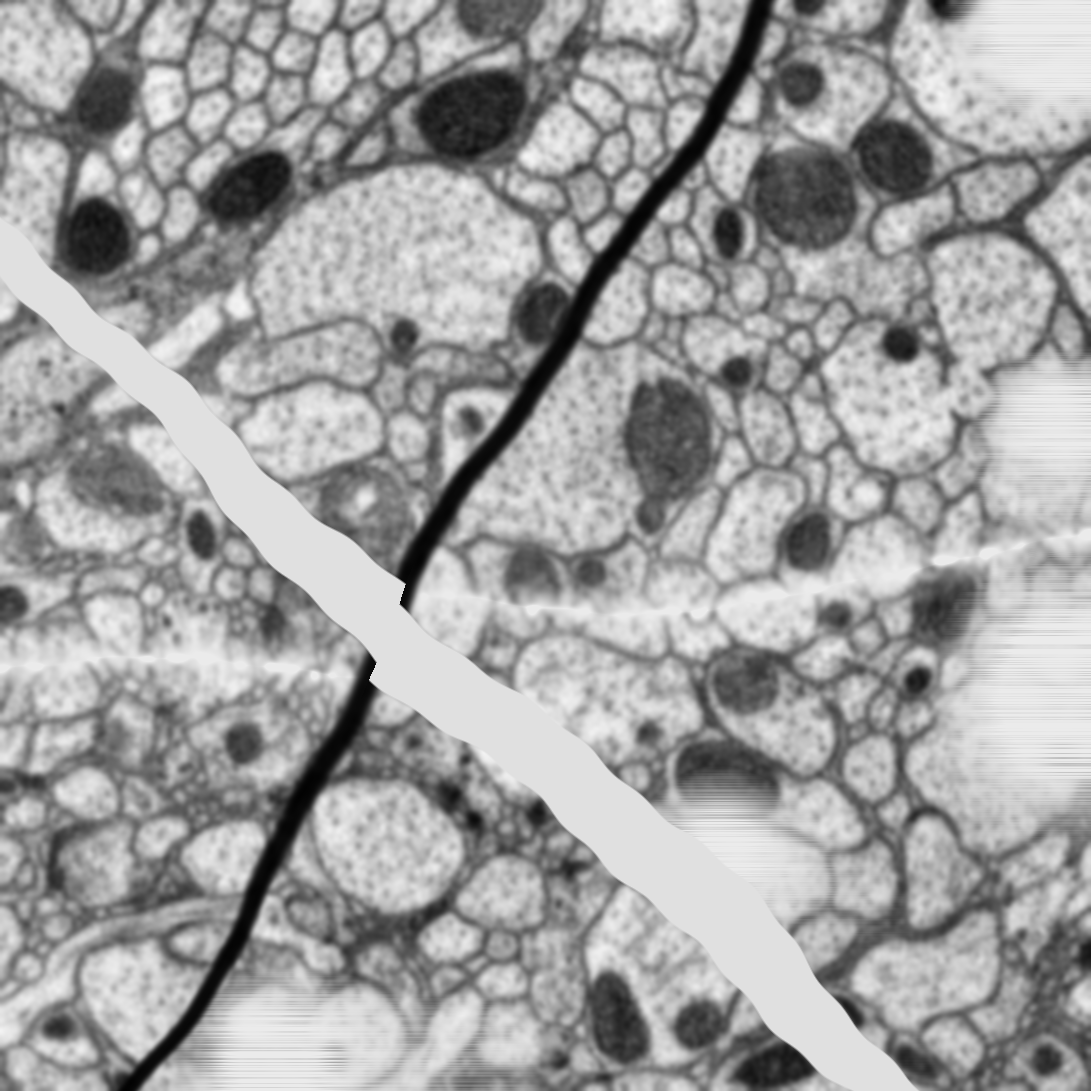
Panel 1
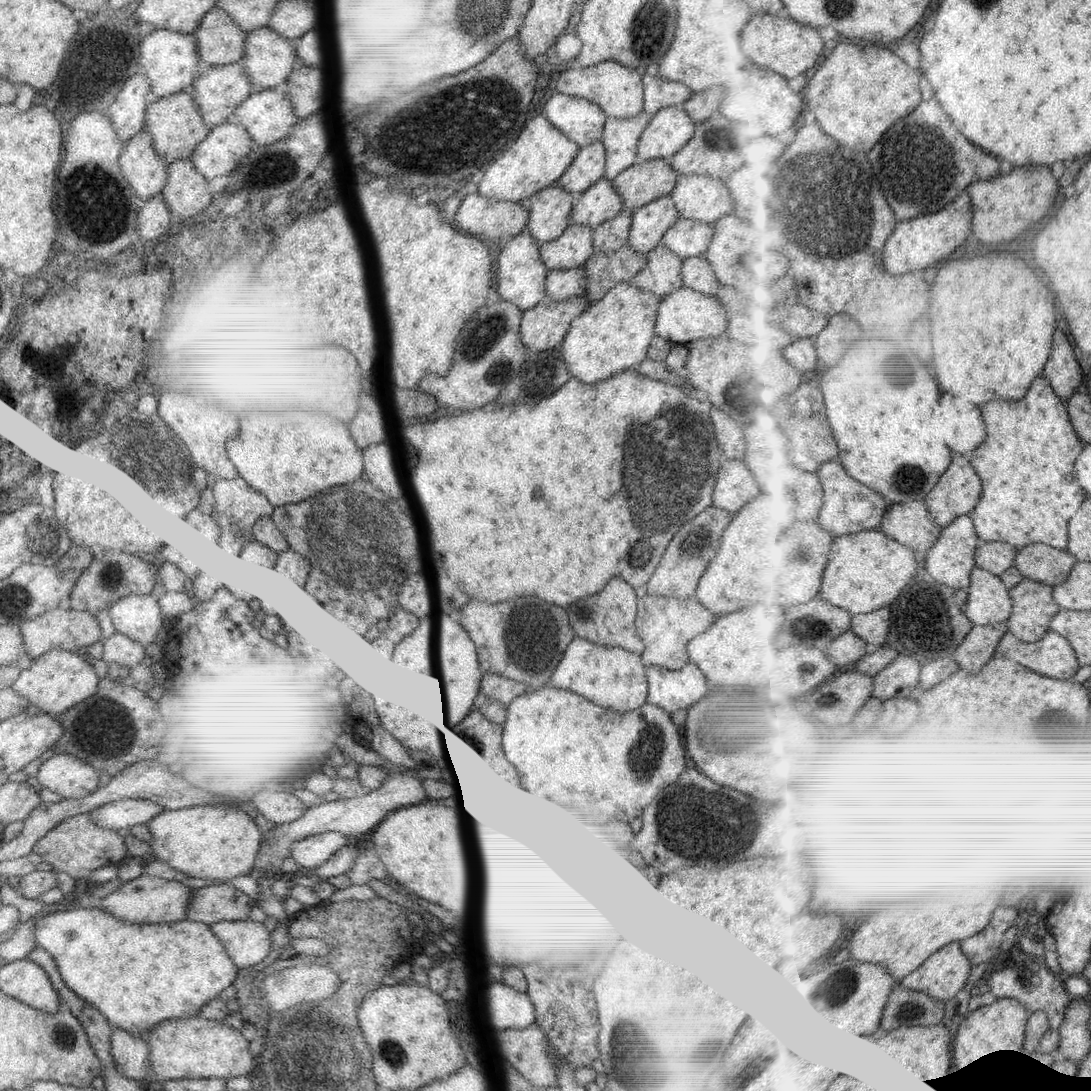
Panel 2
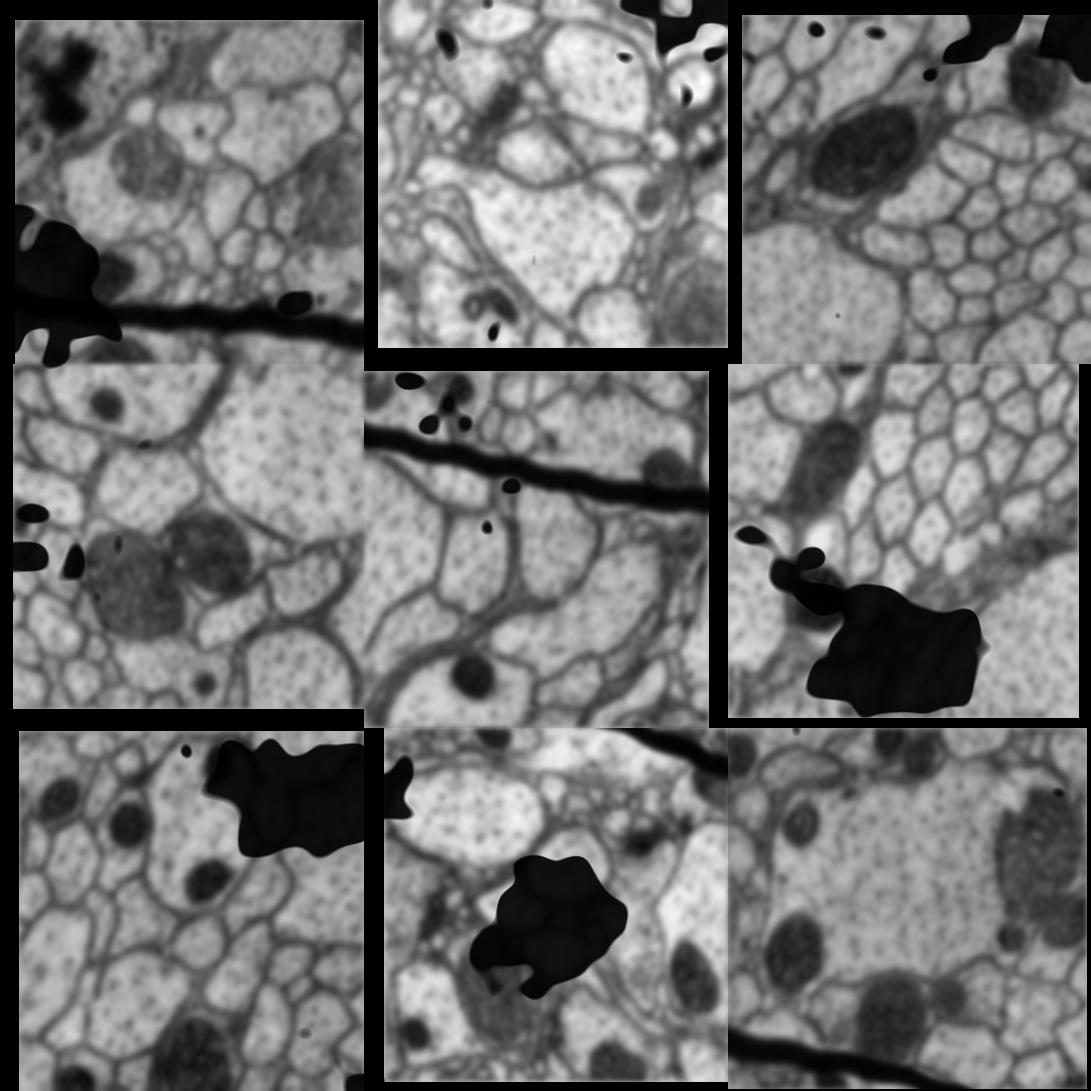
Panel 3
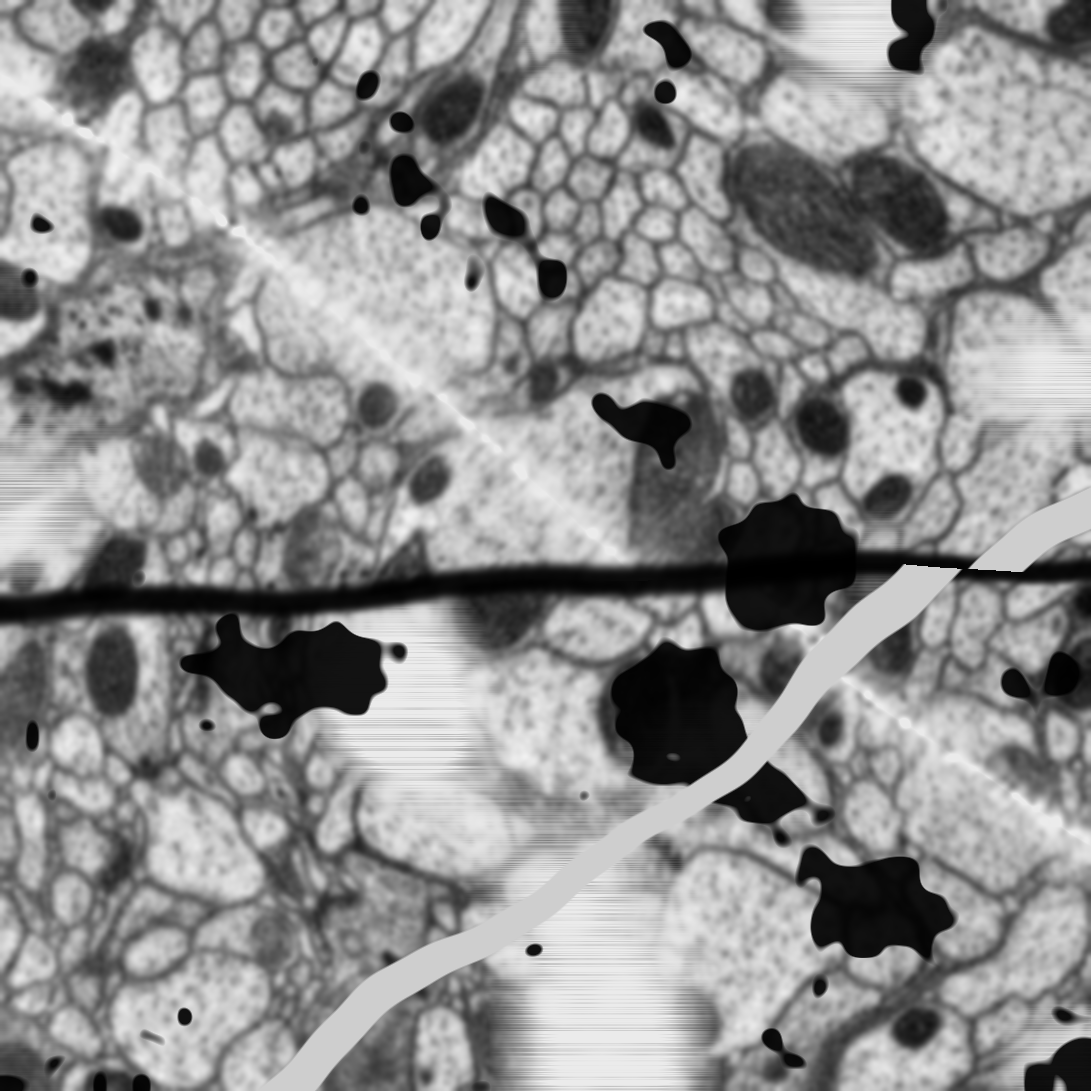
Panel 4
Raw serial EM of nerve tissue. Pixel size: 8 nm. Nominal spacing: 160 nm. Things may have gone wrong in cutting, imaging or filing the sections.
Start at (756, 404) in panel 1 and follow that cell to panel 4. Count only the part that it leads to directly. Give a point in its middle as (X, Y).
(780, 467)

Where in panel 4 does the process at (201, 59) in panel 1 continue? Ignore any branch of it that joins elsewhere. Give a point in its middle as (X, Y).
(204, 54)

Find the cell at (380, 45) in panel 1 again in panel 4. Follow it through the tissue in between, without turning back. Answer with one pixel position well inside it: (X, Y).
(364, 44)

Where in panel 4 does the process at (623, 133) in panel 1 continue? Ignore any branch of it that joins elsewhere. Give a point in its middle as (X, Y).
(550, 169)

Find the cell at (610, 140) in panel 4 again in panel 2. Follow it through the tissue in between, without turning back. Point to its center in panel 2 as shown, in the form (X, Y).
(669, 131)

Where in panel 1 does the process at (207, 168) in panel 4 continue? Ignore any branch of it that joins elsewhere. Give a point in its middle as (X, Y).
(202, 172)

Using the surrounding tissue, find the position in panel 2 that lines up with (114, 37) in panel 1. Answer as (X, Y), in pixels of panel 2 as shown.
(98, 9)

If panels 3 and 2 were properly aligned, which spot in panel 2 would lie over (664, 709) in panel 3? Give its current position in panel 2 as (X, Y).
(1028, 979)

